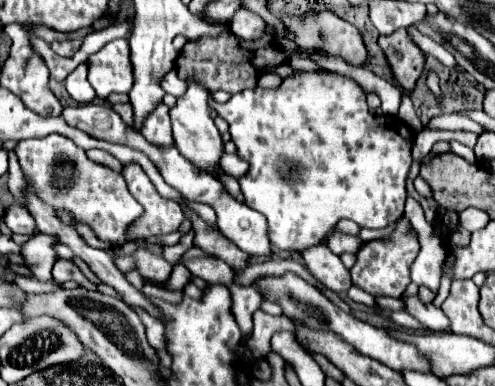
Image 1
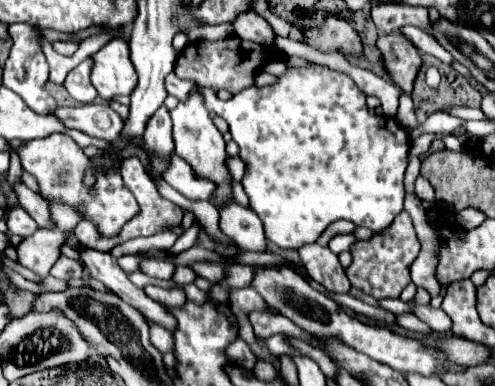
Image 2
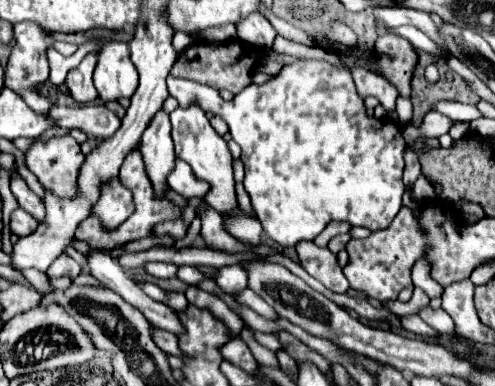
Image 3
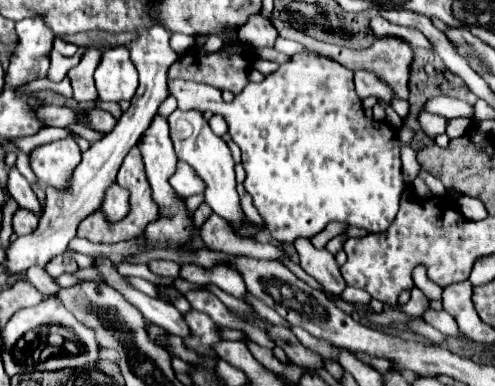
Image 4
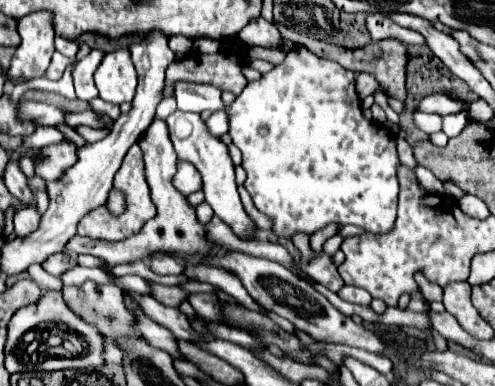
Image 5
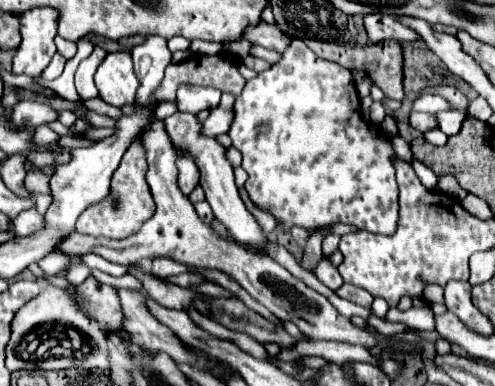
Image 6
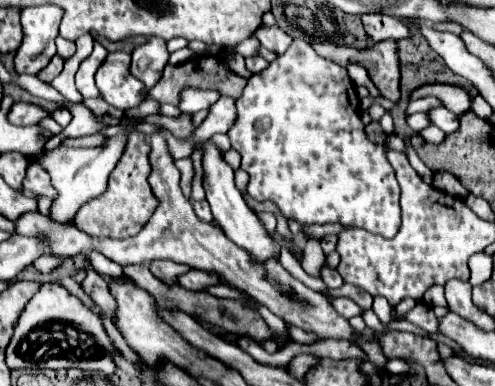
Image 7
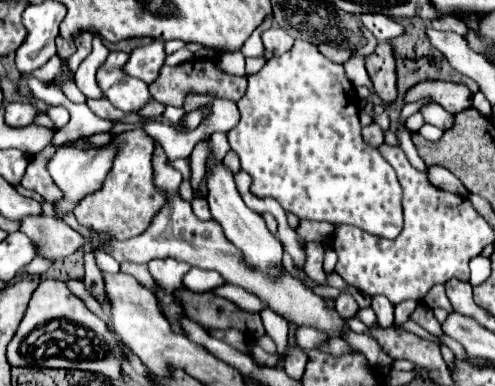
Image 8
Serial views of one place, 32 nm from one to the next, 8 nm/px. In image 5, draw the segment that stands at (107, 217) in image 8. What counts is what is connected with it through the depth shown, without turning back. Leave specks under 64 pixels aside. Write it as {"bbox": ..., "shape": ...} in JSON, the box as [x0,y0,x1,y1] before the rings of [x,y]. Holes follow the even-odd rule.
{"bbox":[78,144,156,242],"shape":[[[134,144],[128,150],[128,156],[124,156],[124,162],[122,162],[120,170],[116,172],[114,186],[120,188],[128,196],[128,212],[124,212],[124,216],[116,216],[116,220],[112,220],[112,216],[108,216],[104,212],[104,206],[100,206],[100,208],[88,212],[88,216],[84,216],[84,220],[80,220],[80,224],[78,224],[80,236],[88,236],[88,238],[94,238],[94,240],[108,240],[108,242],[124,240],[124,238],[138,234],[142,230],[142,226],[150,218],[156,216],[156,206],[154,206],[150,192],[148,192],[148,182],[144,178],[144,160],[142,160],[142,152],[140,152],[138,144]]]}

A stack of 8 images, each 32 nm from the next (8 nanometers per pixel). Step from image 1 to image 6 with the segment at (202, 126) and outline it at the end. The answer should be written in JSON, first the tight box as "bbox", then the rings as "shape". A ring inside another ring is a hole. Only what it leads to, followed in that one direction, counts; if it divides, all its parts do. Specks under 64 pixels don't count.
{"bbox":[164,112,266,248],"shape":[[[176,112],[176,114],[168,116],[164,120],[164,124],[168,128],[168,134],[170,134],[170,140],[172,140],[174,148],[182,152],[180,156],[186,156],[186,158],[194,160],[194,164],[198,166],[198,170],[202,174],[200,184],[202,184],[202,188],[206,192],[206,202],[210,204],[214,216],[230,230],[230,234],[240,244],[252,244],[256,248],[264,246],[266,238],[262,236],[262,228],[258,226],[254,216],[246,210],[246,206],[244,206],[244,202],[242,202],[242,198],[238,194],[238,188],[234,184],[234,168],[232,168],[230,160],[226,158],[226,148],[216,138],[210,138],[210,136],[202,134],[202,122],[198,120],[196,114]]]}

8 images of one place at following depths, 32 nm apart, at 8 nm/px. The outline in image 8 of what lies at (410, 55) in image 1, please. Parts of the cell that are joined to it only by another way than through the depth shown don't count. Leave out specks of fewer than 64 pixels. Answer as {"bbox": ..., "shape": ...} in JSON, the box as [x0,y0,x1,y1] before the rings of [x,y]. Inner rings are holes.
{"bbox":[364,42,398,102],"shape":[[[378,42],[376,50],[364,60],[376,94],[386,102],[394,102],[398,96],[398,90],[396,90],[396,60],[392,52],[392,44]]]}

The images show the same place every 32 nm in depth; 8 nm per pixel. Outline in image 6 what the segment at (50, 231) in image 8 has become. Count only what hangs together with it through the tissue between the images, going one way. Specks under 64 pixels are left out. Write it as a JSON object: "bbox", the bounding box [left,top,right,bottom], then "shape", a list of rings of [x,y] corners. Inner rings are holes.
{"bbox":[14,120,378,348],"shape":[[[154,120],[150,124],[150,130],[142,134],[142,146],[146,150],[146,162],[148,172],[146,180],[152,190],[152,198],[156,202],[156,214],[136,232],[134,236],[128,236],[124,240],[96,240],[92,236],[80,236],[74,232],[60,244],[60,252],[68,256],[82,256],[82,254],[98,254],[114,264],[138,264],[146,258],[156,256],[168,256],[176,262],[182,262],[186,266],[194,268],[216,268],[226,272],[230,278],[234,278],[254,300],[264,304],[276,318],[294,322],[300,332],[304,332],[312,340],[334,340],[334,342],[348,342],[362,348],[378,348],[378,342],[374,334],[370,334],[366,328],[358,328],[350,322],[350,318],[342,316],[322,294],[308,288],[302,280],[294,278],[284,266],[280,266],[274,260],[268,260],[266,256],[252,256],[248,250],[238,248],[220,236],[212,232],[212,228],[204,222],[200,222],[194,206],[190,200],[176,188],[176,150],[170,142],[170,136],[164,128],[162,120]],[[36,208],[24,210],[14,218],[14,234],[16,236],[30,236],[32,232],[36,232],[36,228],[40,228],[42,222],[44,222],[44,216],[38,214]]]}

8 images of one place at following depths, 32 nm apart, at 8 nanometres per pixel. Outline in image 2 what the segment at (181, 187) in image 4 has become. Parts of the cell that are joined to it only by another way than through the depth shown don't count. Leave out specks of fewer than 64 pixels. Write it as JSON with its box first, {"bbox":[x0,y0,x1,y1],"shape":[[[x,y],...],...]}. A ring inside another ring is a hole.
{"bbox":[164,152,216,202],"shape":[[[176,152],[170,154],[170,166],[164,170],[164,180],[190,200],[212,202],[216,192],[216,184],[204,176],[198,176],[192,166],[182,160]]]}

